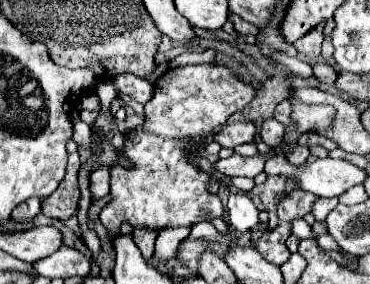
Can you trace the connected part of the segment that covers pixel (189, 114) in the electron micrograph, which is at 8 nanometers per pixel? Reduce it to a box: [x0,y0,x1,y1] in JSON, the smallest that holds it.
[100,65,256,235]

